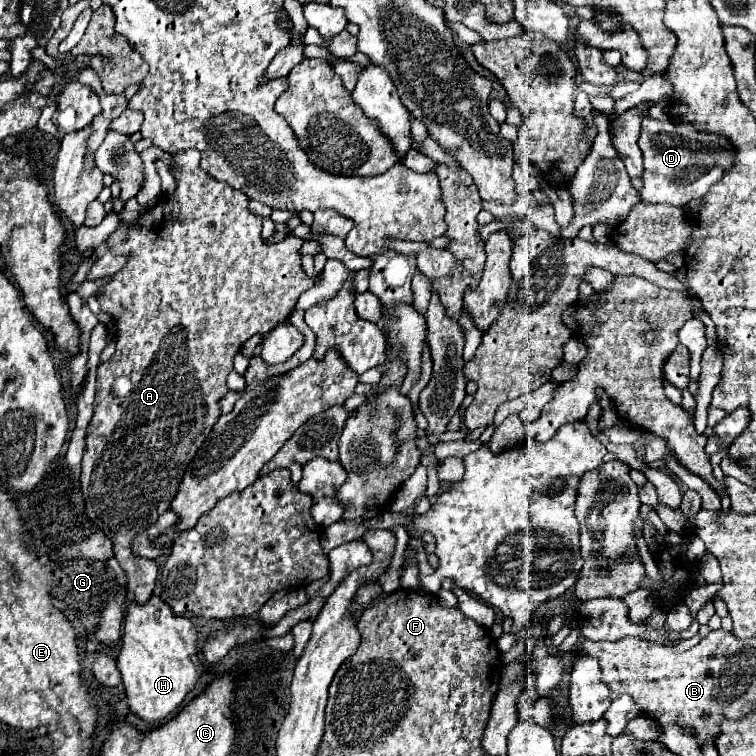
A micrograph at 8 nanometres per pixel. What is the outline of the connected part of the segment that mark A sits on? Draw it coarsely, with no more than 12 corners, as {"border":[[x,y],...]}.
{"border":[[175,153],[107,241],[117,351],[81,491],[129,595],[233,357],[313,287],[249,197]]}

